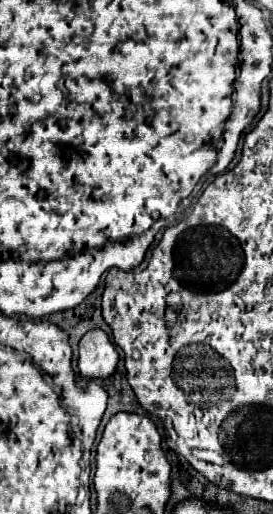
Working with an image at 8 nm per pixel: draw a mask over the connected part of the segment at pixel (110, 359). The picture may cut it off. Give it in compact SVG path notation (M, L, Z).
M103 330L87 332L79 342L79 376L87 380L109 378L115 374L119 354Z

